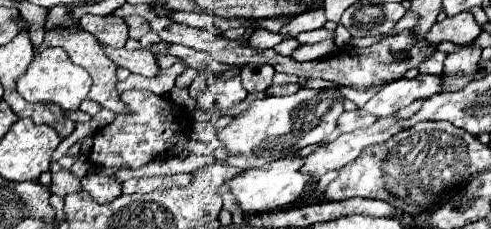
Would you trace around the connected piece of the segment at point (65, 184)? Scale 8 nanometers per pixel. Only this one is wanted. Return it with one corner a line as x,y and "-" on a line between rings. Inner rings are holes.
52,163
50,173
52,173
52,185
50,185
52,193
58,193
60,197
66,197
68,193
78,193
82,189
80,179
70,169
64,169
58,163

